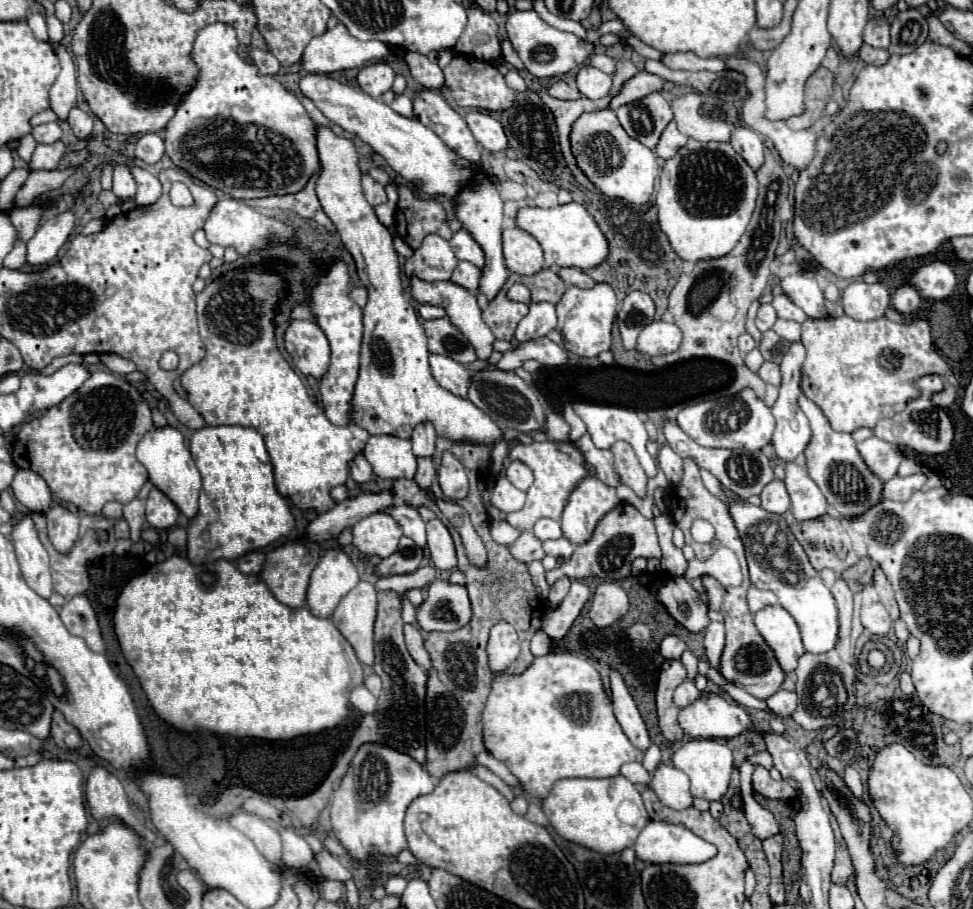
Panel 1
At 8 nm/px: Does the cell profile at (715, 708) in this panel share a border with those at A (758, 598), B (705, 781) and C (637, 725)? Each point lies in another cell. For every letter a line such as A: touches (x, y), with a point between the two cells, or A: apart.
A: apart
B: touches (705, 738)
C: apart

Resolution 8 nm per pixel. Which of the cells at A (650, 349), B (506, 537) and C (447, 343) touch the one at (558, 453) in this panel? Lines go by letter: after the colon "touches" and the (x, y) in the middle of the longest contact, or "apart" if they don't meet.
A: apart
B: touches (512, 526)
C: apart

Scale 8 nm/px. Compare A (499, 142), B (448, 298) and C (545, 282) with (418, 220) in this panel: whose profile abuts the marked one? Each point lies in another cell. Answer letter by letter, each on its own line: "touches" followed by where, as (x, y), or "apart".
A: apart
B: apart
C: apart

